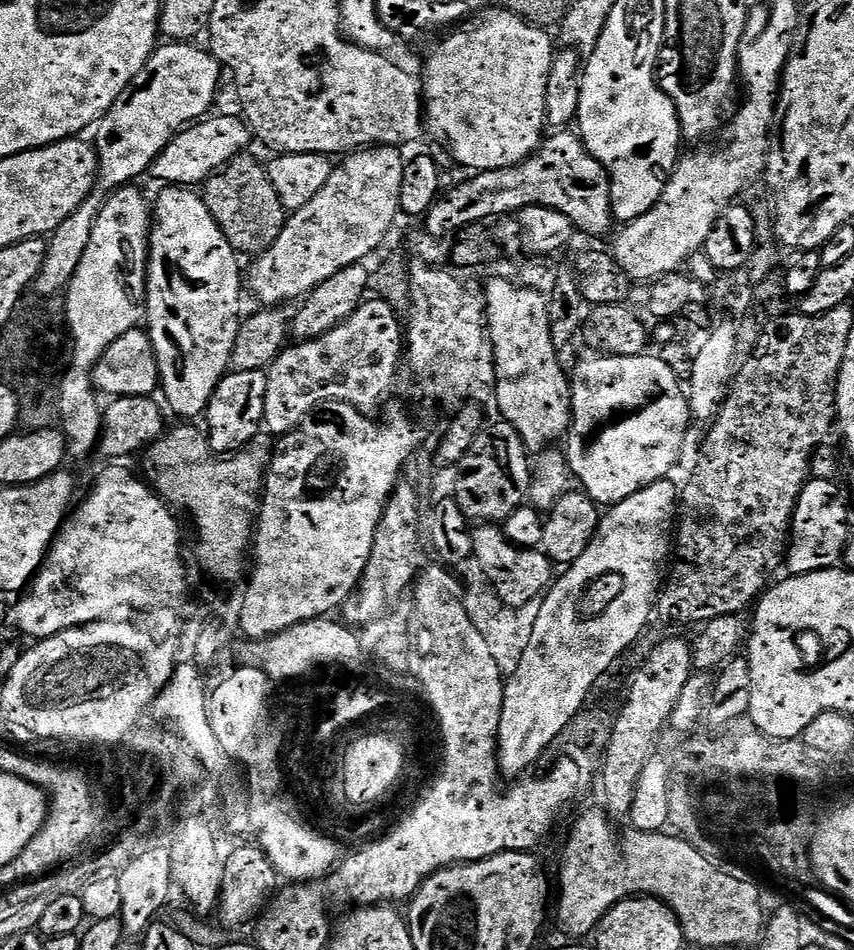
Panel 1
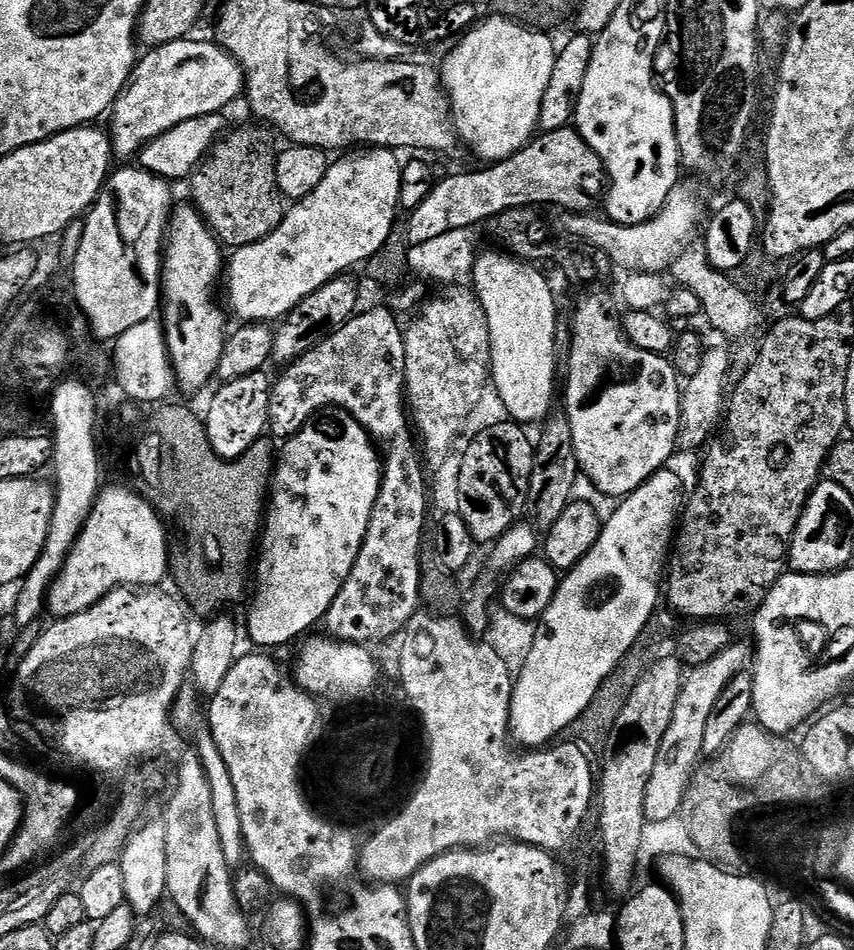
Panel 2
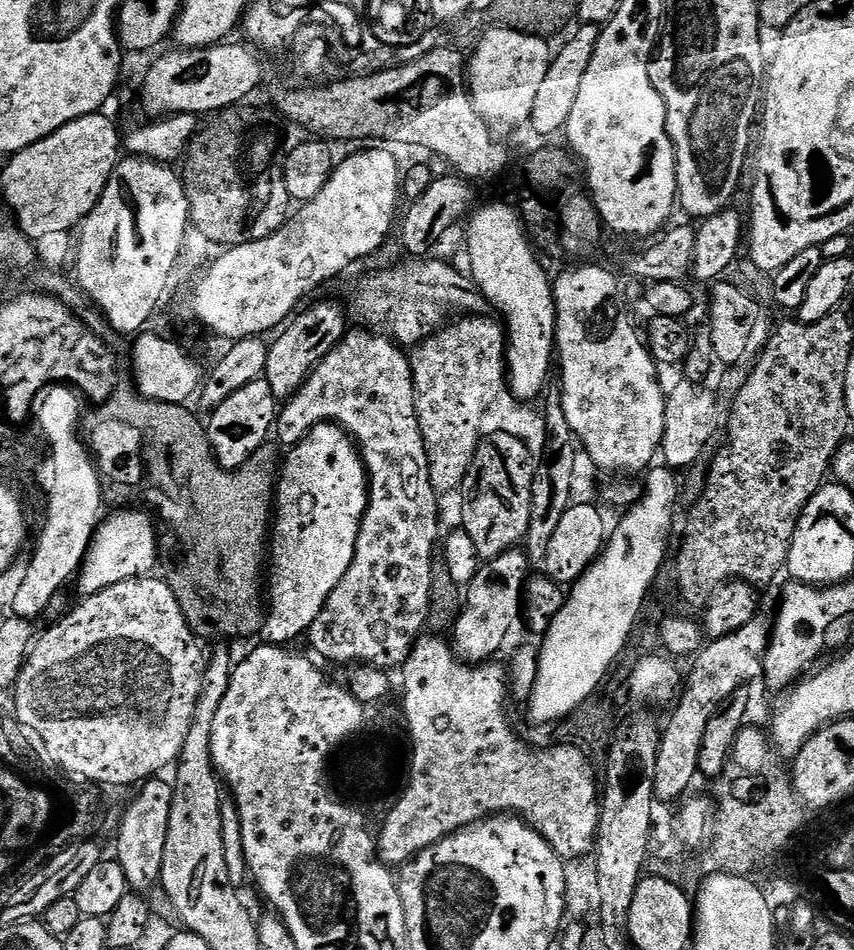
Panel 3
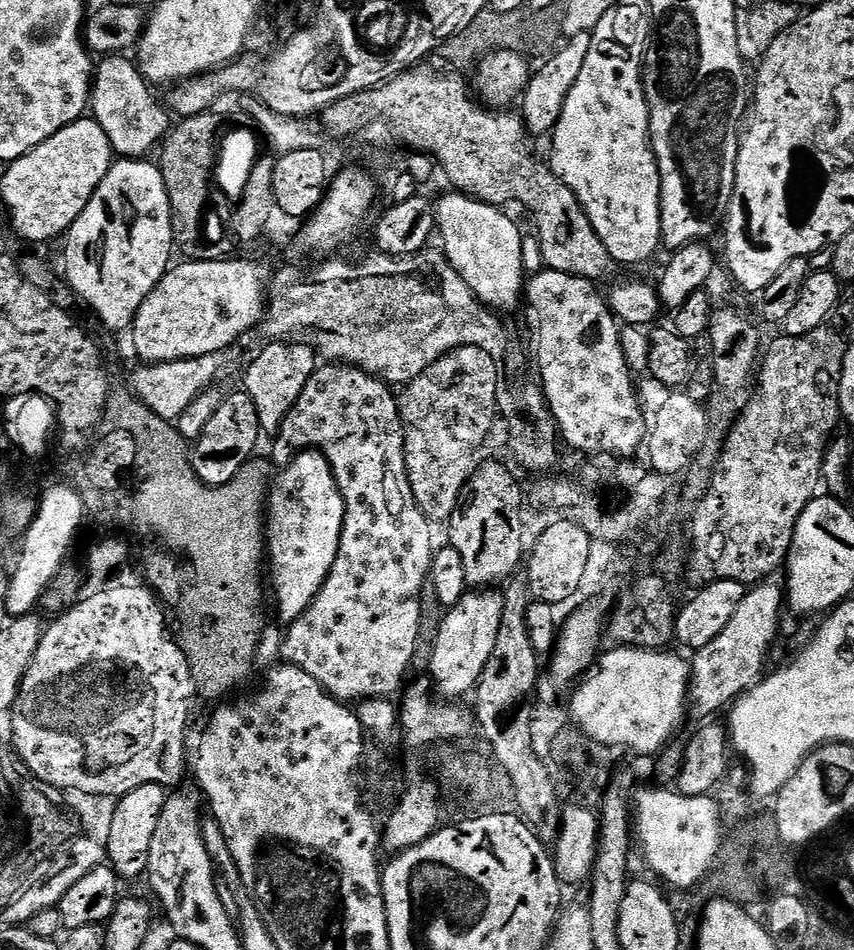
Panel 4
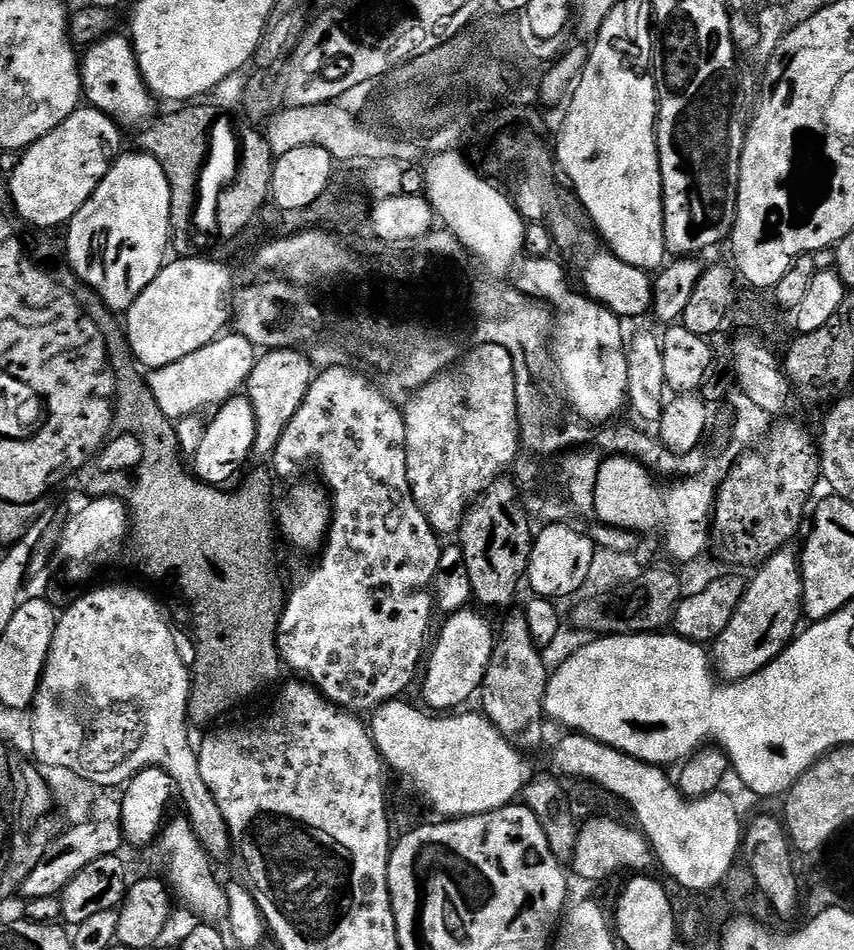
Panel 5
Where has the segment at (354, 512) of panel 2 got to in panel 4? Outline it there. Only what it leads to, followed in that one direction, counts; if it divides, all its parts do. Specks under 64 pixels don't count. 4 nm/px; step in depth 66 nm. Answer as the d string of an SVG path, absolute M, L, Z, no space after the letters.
M323 451L300 452L275 477L266 509L266 556L270 561L270 584L276 587L276 604L284 622L304 615L330 574L340 549L345 507L332 465Z

